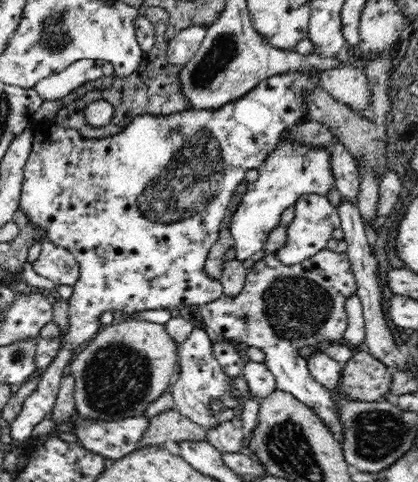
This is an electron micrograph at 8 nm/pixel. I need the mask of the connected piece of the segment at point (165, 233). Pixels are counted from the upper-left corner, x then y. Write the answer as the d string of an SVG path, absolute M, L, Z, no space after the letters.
M288 70L274 74L270 78L265 78L256 88L249 90L244 96L228 102L220 108L190 108L185 111L175 112L167 115L138 114L132 122L128 123L118 134L102 138L86 138L80 131L73 128L64 128L58 124L36 122L33 124L33 148L28 160L25 162L23 171L23 183L19 208L23 213L40 228L45 230L47 237L58 246L69 250L77 260L80 269L79 281L73 286L72 296L68 300L69 306L69 323L68 334L64 336L64 348L60 350L58 357L48 367L48 370L42 376L38 388L34 393L24 400L24 405L20 415L10 424L9 433L14 441L24 442L32 437L34 426L55 407L59 394L60 380L63 378L63 372L69 362L72 361L74 349L92 338L101 330L102 324L98 321L98 316L108 310L122 310L125 315L134 314L138 311L147 310L166 310L174 309L178 306L202 306L217 301L223 295L223 286L219 280L210 278L204 270L205 262L213 244L219 238L221 222L228 210L229 204L235 198L235 191L245 178L245 172L250 168L260 168L268 158L268 155L278 147L278 143L283 136L293 127L299 125L308 118L307 105L305 104L308 96L311 96L313 90L320 86L320 75L326 70Z

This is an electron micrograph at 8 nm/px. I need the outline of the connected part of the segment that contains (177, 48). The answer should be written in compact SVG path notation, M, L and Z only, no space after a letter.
M198 24L181 30L172 40L169 40L167 61L172 64L185 65L200 48L207 28L206 24Z

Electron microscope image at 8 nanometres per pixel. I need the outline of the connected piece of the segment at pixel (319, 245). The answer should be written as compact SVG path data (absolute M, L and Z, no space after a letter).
M303 194L295 202L295 217L284 227L285 241L283 247L276 251L276 258L288 266L308 261L320 250L328 246L332 232L341 227L337 205L332 204L327 195Z

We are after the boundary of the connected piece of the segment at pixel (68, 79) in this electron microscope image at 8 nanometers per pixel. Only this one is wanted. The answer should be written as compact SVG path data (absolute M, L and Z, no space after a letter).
M82 59L58 74L39 80L34 87L43 101L60 100L87 82L112 75L113 70L108 61Z

